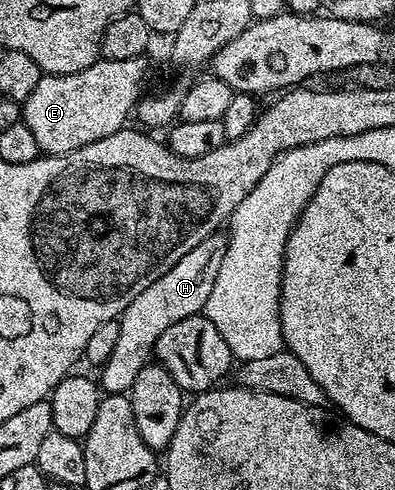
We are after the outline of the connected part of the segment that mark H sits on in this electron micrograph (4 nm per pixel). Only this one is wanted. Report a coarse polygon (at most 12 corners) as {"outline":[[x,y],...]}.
{"outline":[[209,234],[152,280],[117,319],[100,367],[126,394],[160,332],[203,313],[227,235]]}

